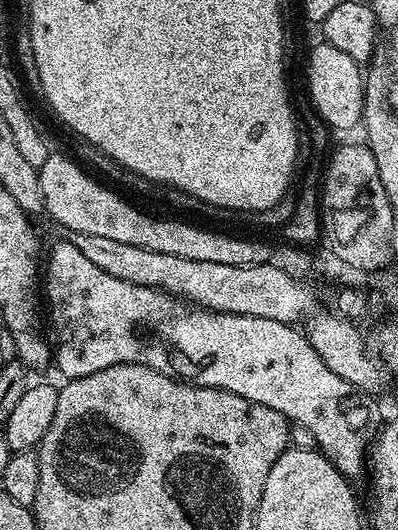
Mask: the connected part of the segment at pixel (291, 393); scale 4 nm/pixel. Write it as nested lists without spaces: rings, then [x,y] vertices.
[[[69,239],[59,242],[49,253],[49,266],[46,269],[44,266],[43,269],[43,297],[47,302],[48,324],[49,321],[53,324],[53,333],[57,336],[57,345],[55,341],[55,365],[57,361],[57,369],[62,373],[62,378],[72,379],[74,377],[82,377],[83,375],[91,375],[95,371],[103,371],[103,367],[111,367],[112,365],[142,364],[168,377],[174,376],[179,381],[187,381],[191,385],[231,391],[251,403],[263,403],[263,407],[271,407],[271,411],[279,411],[279,415],[283,415],[294,425],[307,427],[307,431],[311,431],[311,435],[315,435],[317,449],[324,453],[325,458],[343,476],[356,479],[364,469],[366,472],[367,450],[370,448],[371,438],[374,436],[375,430],[382,424],[381,409],[377,406],[379,404],[378,398],[368,397],[363,391],[359,391],[359,387],[351,387],[351,383],[346,383],[345,380],[339,379],[339,375],[335,375],[335,371],[331,371],[331,367],[327,367],[327,363],[323,363],[323,359],[319,359],[319,351],[315,351],[315,347],[311,347],[308,336],[302,330],[301,333],[297,330],[300,328],[293,325],[284,325],[275,319],[244,317],[243,315],[234,315],[233,313],[215,313],[212,309],[202,309],[200,307],[193,307],[191,308],[192,310],[184,309],[181,306],[184,304],[180,300],[175,299],[173,294],[167,293],[163,289],[152,289],[151,287],[143,287],[135,283],[127,283],[123,279],[115,279],[115,275],[107,275],[107,271],[99,271],[99,267],[93,266],[79,252],[79,247],[75,247],[72,240]]]

